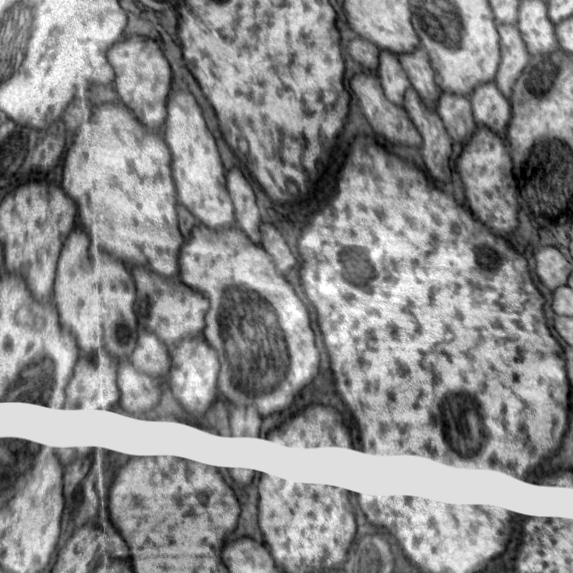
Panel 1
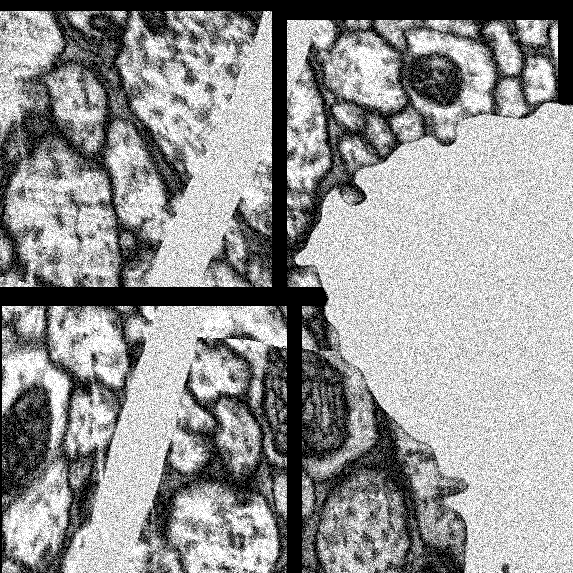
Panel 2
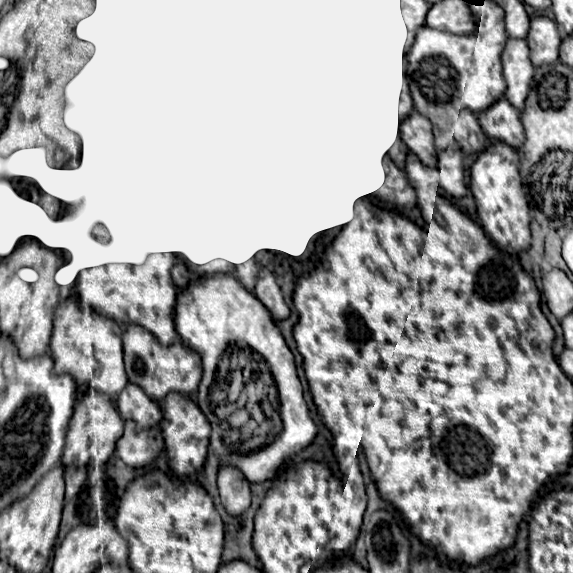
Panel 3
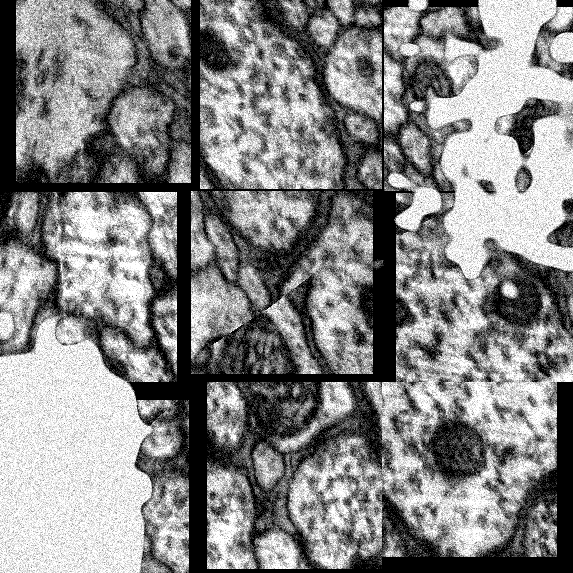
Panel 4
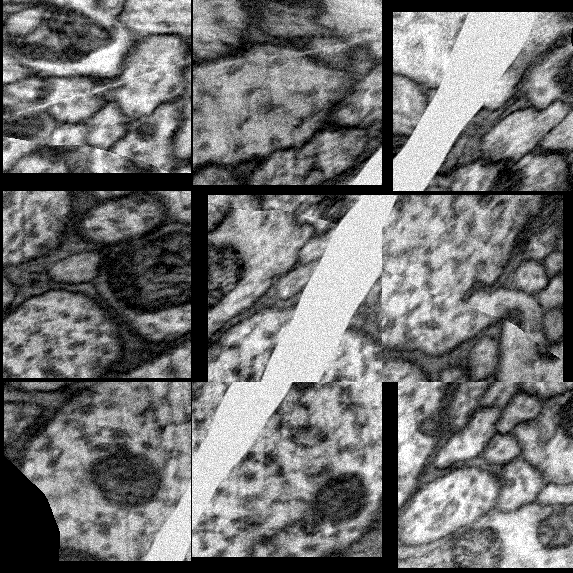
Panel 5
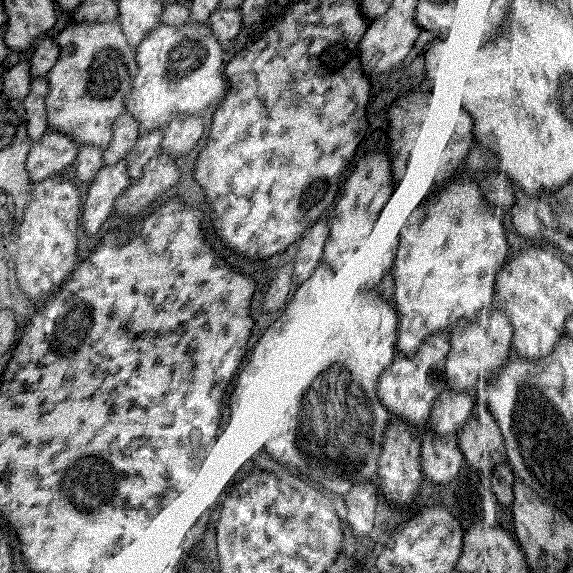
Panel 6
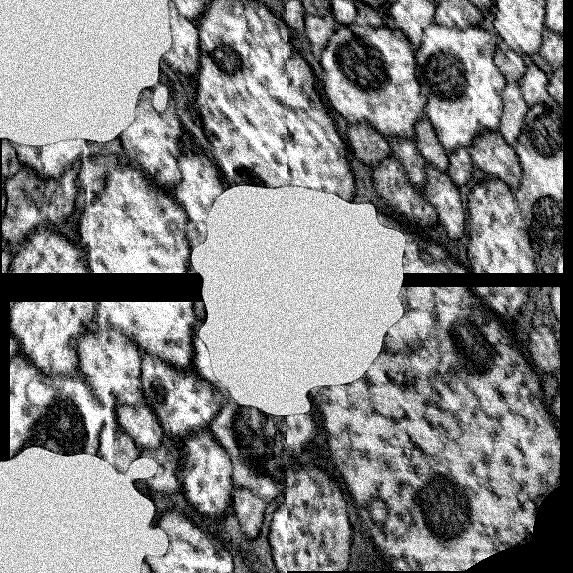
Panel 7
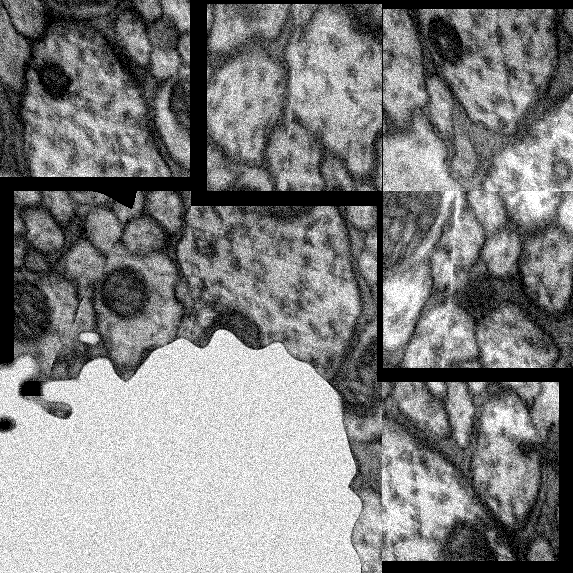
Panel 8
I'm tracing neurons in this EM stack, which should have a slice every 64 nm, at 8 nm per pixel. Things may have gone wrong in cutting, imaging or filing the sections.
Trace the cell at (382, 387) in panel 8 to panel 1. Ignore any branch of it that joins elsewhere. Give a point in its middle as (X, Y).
(363, 51)

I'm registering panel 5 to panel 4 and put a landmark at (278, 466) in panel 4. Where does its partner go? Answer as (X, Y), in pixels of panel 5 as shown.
(83, 277)

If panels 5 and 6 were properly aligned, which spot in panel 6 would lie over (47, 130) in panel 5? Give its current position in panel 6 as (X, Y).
(462, 468)

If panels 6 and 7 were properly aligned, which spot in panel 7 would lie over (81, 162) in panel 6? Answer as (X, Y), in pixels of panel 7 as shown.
(464, 158)

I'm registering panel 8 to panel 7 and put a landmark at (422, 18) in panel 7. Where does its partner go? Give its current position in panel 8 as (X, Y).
(90, 264)

